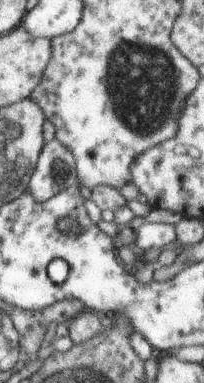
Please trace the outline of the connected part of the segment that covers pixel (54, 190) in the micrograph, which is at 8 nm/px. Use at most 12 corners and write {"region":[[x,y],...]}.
{"region":[[57,137],[45,144],[28,184],[45,203],[79,186],[73,155]]}

